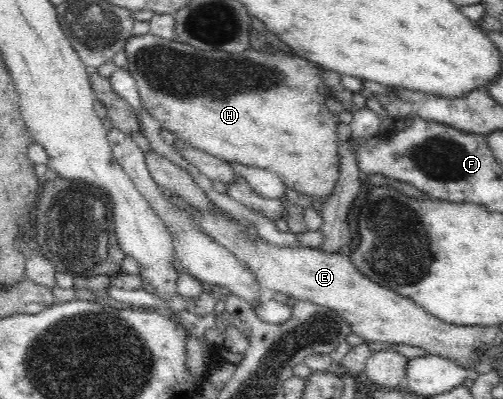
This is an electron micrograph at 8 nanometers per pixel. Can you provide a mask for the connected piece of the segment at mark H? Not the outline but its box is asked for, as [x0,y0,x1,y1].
[122,33,340,199]

